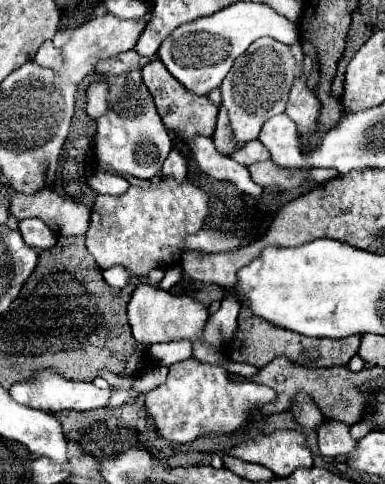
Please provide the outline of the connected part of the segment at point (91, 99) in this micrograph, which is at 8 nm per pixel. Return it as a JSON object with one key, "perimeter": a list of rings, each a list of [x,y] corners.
{"perimeter":[[[93,82],[87,88],[87,114],[89,118],[101,118],[109,108],[109,82]]]}

